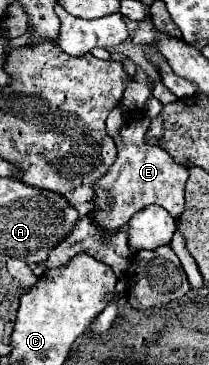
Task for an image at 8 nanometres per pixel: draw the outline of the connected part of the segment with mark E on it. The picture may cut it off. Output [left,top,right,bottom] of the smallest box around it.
[90,113,188,235]

